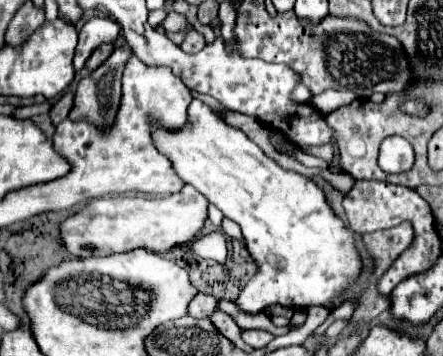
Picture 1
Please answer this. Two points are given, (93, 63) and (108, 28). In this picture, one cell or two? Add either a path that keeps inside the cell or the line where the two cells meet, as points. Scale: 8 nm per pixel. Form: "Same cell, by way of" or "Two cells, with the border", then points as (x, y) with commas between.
Two cells, with the border (85, 67), (86, 62), (89, 60), (89, 57), (91, 57), (91, 55), (101, 45), (107, 43), (114, 44)

